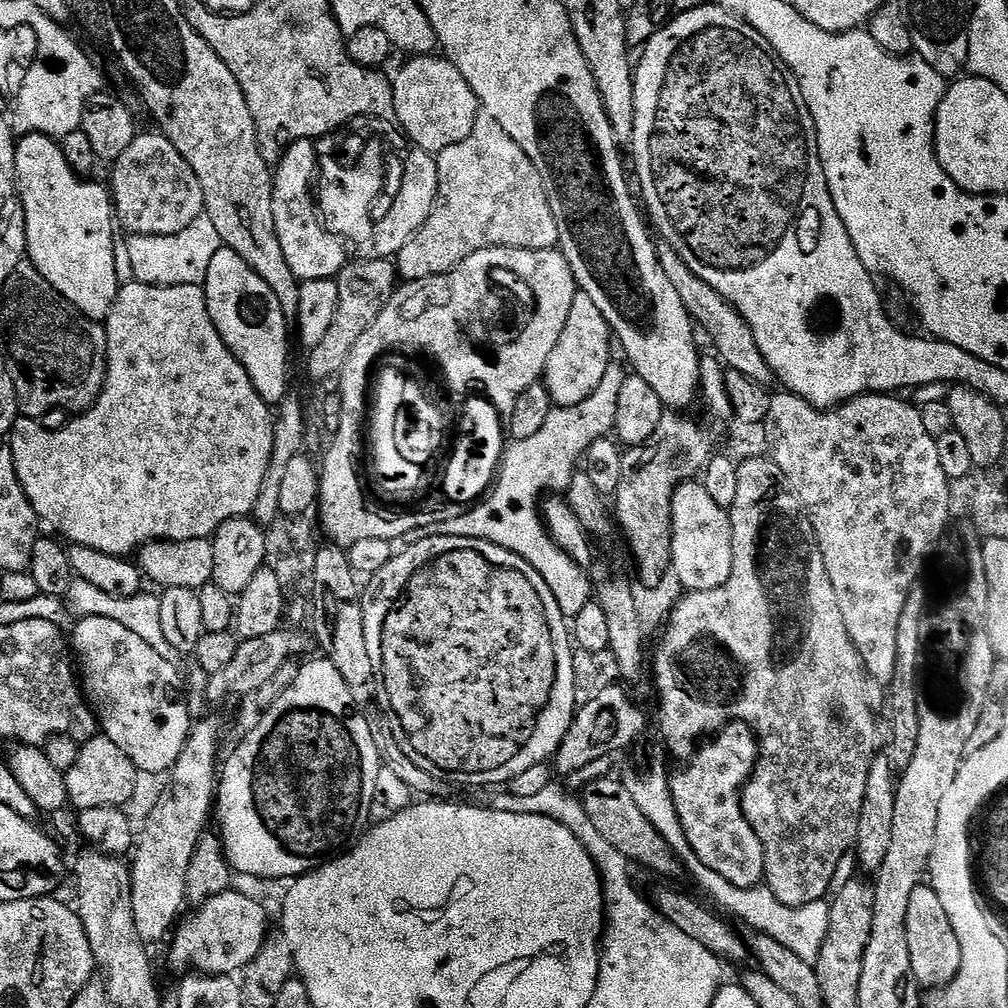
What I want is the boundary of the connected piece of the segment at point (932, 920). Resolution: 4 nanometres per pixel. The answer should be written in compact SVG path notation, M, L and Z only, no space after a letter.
M921 882L910 894L910 906L906 910L906 942L910 945L910 960L914 966L916 983L924 990L935 990L945 986L955 978L962 966L962 946L958 942L958 934L954 934L954 926L950 926L950 917L942 906L942 898L927 883Z

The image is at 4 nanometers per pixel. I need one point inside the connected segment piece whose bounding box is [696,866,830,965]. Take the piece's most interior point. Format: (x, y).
(803, 929)

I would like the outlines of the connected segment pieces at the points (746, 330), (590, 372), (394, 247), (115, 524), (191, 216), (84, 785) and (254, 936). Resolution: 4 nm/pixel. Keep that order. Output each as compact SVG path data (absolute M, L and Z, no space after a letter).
M663 242L657 243L656 253L660 259L662 270L666 270L666 276L670 278L670 282L678 290L678 296L682 298L682 304L692 315L693 321L712 335L712 344L716 347L714 349L715 355L728 368L734 368L739 373L746 374L748 378L759 384L771 385L774 380L772 367L766 362L762 350L758 350L758 342L754 342L754 334L742 318L742 314L738 314L734 305L722 299L718 290L714 290L714 286L702 282L702 278L698 278L698 274L694 274L690 270L690 266L686 266L686 262L682 262L680 255L670 245Z
M577 291L574 306L570 306L570 318L566 318L566 330L562 330L562 338L558 338L558 346L554 346L554 354L550 354L542 377L555 407L569 408L598 390L613 359L612 344L614 348L614 337L606 318L602 318L602 310L594 306L590 294Z
M412 150L404 160L404 177L400 180L400 189L392 200L392 205L384 212L384 217L375 221L372 237L362 244L362 256L365 260L386 260L396 258L404 246L430 218L439 194L438 166L436 156L431 152Z
M137 282L125 284L121 287L120 293L116 296L114 306L110 310L110 314L106 321L106 331L108 334L108 373L104 379L104 390L96 397L96 402L92 405L90 412L91 415L94 414L96 416L104 416L108 412L108 424L99 424L96 420L87 420L87 418L84 417L87 415L80 414L77 415L80 416L77 420L76 417L69 419L65 428L58 430L57 432L51 432L50 430L44 429L40 422L37 422L32 418L17 419L16 423L12 426L9 448L13 454L14 470L17 472L18 482L21 483L22 490L26 494L26 498L30 502L30 506L34 506L37 517L39 517L43 523L45 520L45 522L57 532L53 533L55 533L57 537L63 538L69 545L77 544L78 546L90 546L90 550L98 550L102 554L128 558L137 550L143 548L145 544L149 544L155 540L193 540L194 538L202 538L203 540L209 539L216 535L218 526L222 526L222 522L226 522L230 518L248 516L249 513L251 513L252 507L254 507L254 505L258 502L258 490L262 490L262 482L266 478L268 467L272 461L272 447L274 446L274 434L276 433L274 427L274 412L266 401L258 394L258 390L254 390L254 382L250 382L250 374L244 367L242 367L242 365L238 362L236 355L229 350L226 346L226 342L218 334L218 330L214 326L214 322L208 313L203 287L201 287L199 283L166 286L165 288L162 287L162 285L146 285Z
M152 132L146 133L145 136L143 134L135 135L126 152L111 165L110 191L114 216L119 227L128 234L176 235L179 231L186 230L199 215L205 213L204 191L198 182L198 174L194 174L194 170L190 168L190 162L186 162L186 158L182 158L182 154L178 154L178 150L163 134Z
M97 734L80 745L78 762L64 777L71 807L76 807L76 810L98 806L124 808L135 798L140 779L141 773L134 762L130 762L130 758L126 758L126 754L122 754L122 750L118 750L118 746L114 746L114 742L110 742L110 738L103 734Z
M229 890L205 900L195 911L174 932L176 941L172 944L172 960L178 967L184 968L189 964L192 967L189 969L200 974L232 976L239 968L247 964L249 967L255 961L258 950L262 950L262 942L268 936L270 925L267 910L254 897Z

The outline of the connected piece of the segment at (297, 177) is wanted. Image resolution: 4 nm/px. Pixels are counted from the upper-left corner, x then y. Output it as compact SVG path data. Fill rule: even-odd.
M295 140L275 165L272 177L272 205L274 206L274 230L278 234L278 246L286 254L286 262L297 281L331 280L339 276L350 259L344 249L345 241L328 232L314 199L314 181L318 175L318 151L312 140Z

